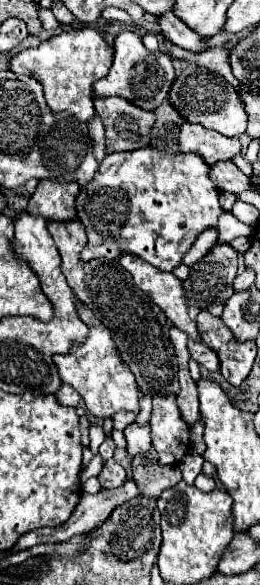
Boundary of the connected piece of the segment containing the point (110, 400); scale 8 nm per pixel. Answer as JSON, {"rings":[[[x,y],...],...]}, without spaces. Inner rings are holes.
{"rings":[[[78,300],[78,312],[80,312],[80,318],[90,326],[90,338],[82,346],[74,346],[68,354],[54,356],[62,382],[70,384],[82,396],[88,412],[98,420],[114,418],[120,410],[138,414],[140,412],[140,392],[134,382],[134,374],[122,362],[114,342],[112,342],[110,330],[100,320],[96,320],[94,314],[90,312],[90,308],[86,304],[82,304],[80,300]]]}

